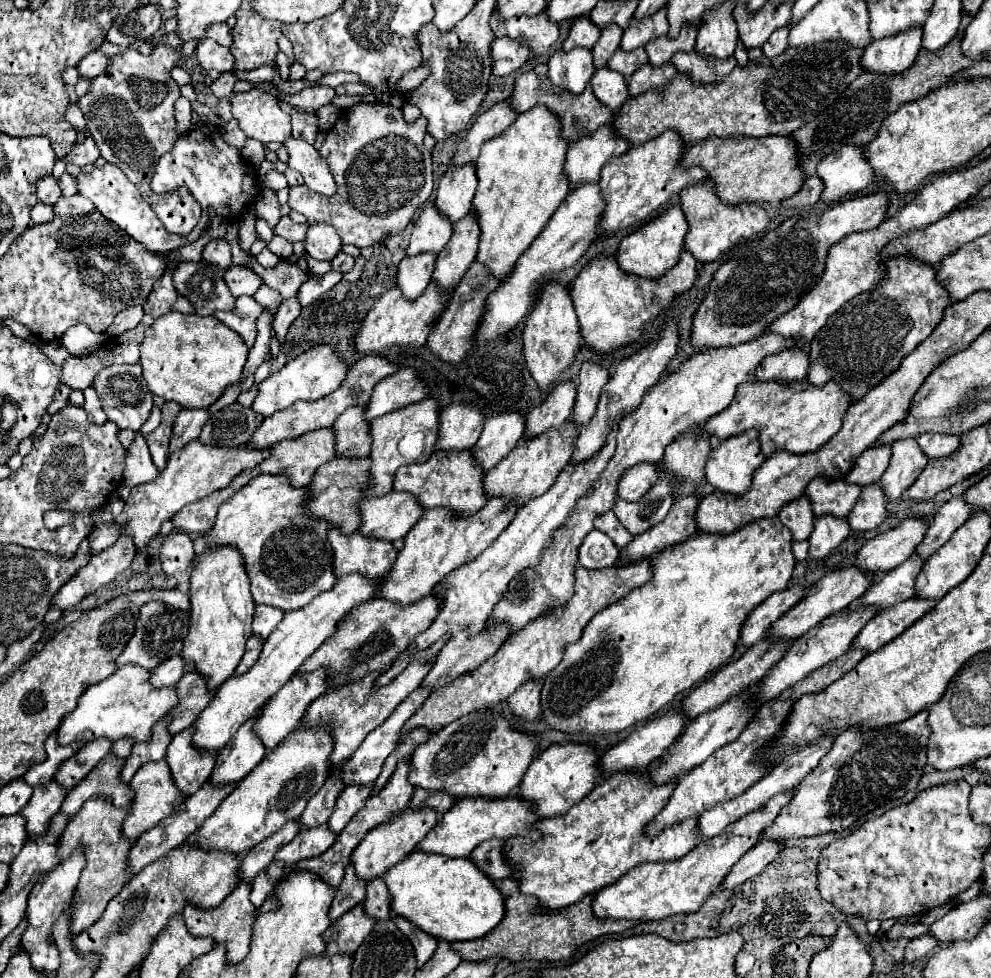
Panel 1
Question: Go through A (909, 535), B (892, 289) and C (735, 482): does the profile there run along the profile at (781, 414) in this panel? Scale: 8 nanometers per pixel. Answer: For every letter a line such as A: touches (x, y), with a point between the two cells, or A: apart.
A: apart
B: touches (809, 383)
C: touches (742, 434)

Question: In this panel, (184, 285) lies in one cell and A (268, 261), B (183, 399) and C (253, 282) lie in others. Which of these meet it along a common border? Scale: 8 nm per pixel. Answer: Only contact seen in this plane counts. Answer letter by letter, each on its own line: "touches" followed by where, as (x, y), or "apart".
A: apart
B: touches (202, 315)
C: touches (228, 287)

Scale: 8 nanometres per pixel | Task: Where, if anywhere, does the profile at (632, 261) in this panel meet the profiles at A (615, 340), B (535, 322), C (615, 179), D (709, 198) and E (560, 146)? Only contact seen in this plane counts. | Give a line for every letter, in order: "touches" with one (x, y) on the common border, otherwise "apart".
A: touches (640, 275)
B: apart
C: touches (642, 221)
D: touches (687, 223)
E: apart

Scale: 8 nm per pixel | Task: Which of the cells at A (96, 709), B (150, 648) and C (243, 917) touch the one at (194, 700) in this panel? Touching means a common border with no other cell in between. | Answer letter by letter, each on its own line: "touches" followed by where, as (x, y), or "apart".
A: touches (177, 700)
B: apart
C: apart

